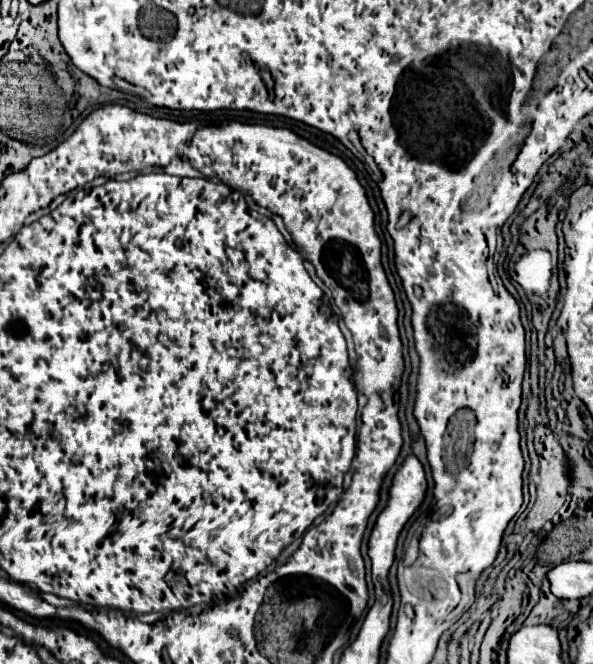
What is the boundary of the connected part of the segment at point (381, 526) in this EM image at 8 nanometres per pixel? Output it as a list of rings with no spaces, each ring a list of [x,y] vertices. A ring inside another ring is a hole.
[[[410,454],[402,468],[396,472],[394,476],[394,482],[392,482],[392,488],[390,488],[390,500],[386,504],[386,508],[382,510],[382,514],[378,516],[376,524],[374,524],[374,530],[370,534],[370,542],[368,542],[368,556],[372,560],[372,582],[376,586],[382,586],[380,584],[380,576],[382,574],[388,574],[390,572],[390,566],[394,562],[394,550],[396,550],[396,542],[398,542],[398,536],[402,532],[402,528],[406,526],[406,522],[412,518],[412,514],[420,508],[424,496],[426,496],[426,490],[428,490],[428,480],[426,480],[426,472],[424,472],[424,466],[420,464],[420,460]]]

